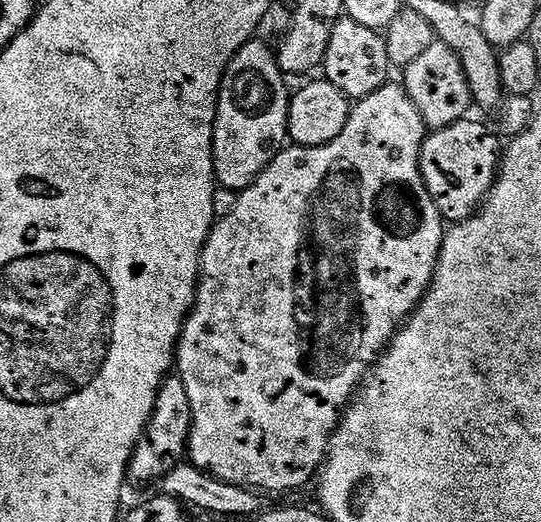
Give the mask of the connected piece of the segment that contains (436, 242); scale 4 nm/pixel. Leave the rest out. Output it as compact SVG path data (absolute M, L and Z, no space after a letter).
M387 82L380 90L357 101L350 109L344 130L331 144L315 148L283 148L253 184L242 189L235 199L239 200L235 202L234 209L210 229L210 237L206 239L202 251L198 295L194 298L194 307L190 309L190 315L182 326L182 337L178 340L176 375L183 380L191 403L189 463L211 472L224 482L261 490L266 494L290 492L293 488L304 487L317 474L330 448L330 439L335 439L338 425L362 381L366 379L366 373L386 351L399 327L410 319L430 289L442 249L444 221L422 177L422 144L427 138L428 129L420 118L420 110L412 106L412 98L408 98L405 87L401 83L394 83Z

